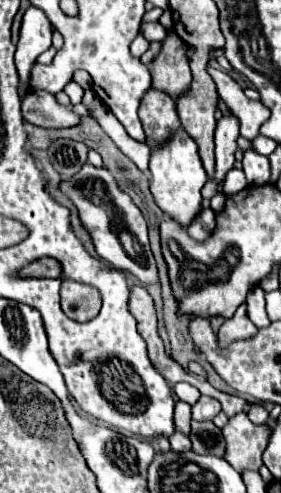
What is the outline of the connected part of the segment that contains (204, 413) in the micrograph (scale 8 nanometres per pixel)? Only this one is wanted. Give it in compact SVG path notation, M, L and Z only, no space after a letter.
M198 401L192 407L192 419L194 421L212 421L220 413L218 401Z

